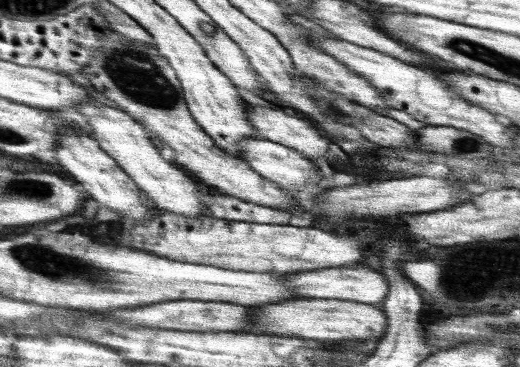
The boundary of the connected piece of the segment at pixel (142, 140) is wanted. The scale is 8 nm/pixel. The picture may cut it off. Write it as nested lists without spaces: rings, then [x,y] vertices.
[[[82,103],[78,105],[78,111],[86,115],[86,119],[78,117],[92,129],[92,136],[97,143],[118,161],[118,165],[135,182],[148,198],[156,203],[159,212],[170,212],[184,217],[203,217],[204,202],[198,199],[198,187],[196,183],[182,173],[182,169],[174,167],[172,161],[166,161],[160,156],[156,143],[152,143],[146,129],[136,123],[130,115],[126,115],[120,109],[104,107],[100,103]]]

